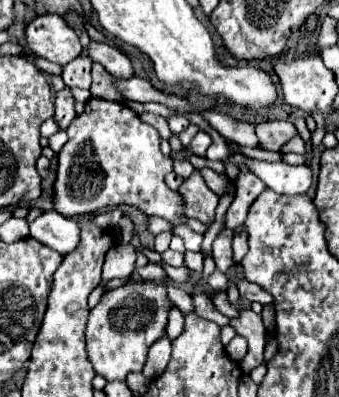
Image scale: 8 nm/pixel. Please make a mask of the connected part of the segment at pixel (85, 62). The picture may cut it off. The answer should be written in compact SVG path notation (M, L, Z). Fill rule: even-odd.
M78 56L76 60L64 66L62 80L70 88L78 86L78 88L89 90L92 83L91 70L92 60L88 56Z

